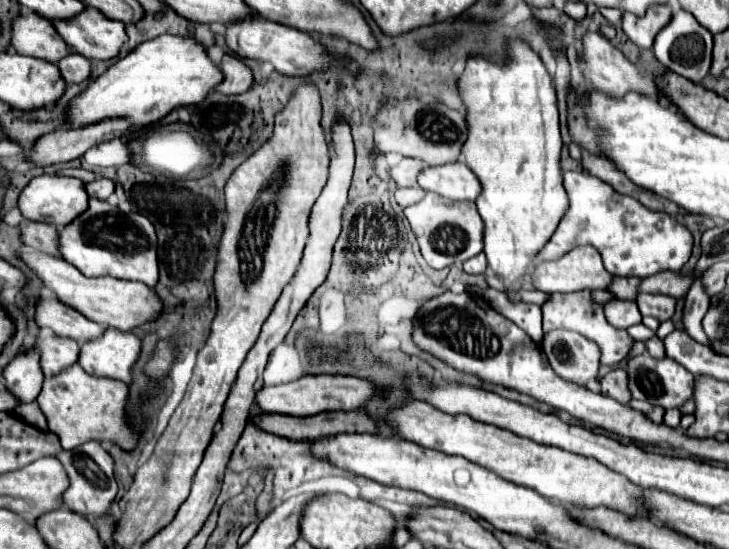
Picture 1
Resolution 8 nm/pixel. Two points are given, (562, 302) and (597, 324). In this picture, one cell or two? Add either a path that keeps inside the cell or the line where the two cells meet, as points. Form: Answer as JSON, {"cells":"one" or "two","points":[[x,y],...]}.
{"cells":"one","points":[[576,319]]}

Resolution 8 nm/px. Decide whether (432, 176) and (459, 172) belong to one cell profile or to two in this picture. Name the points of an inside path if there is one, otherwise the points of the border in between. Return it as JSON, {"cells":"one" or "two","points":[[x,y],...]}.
{"cells":"one","points":[[441,170]]}

